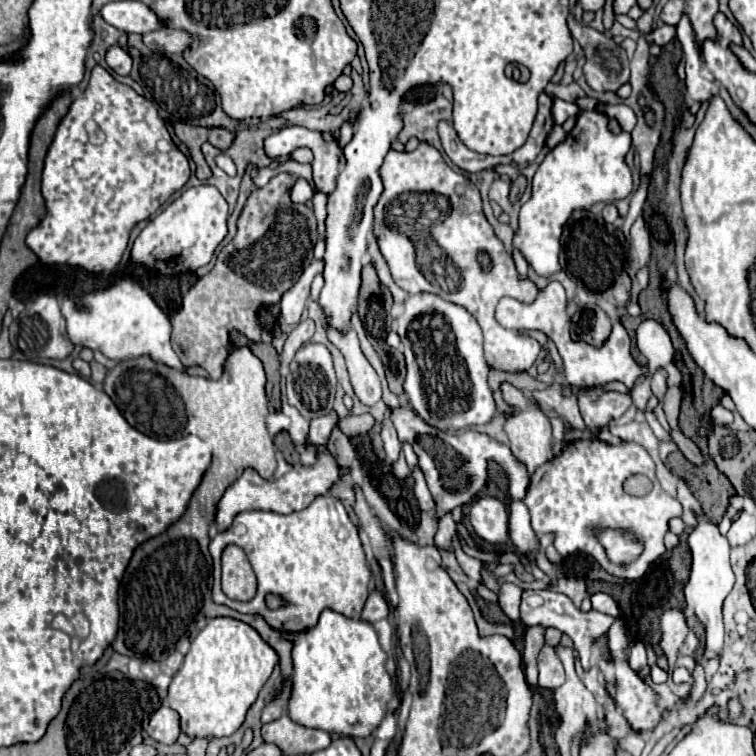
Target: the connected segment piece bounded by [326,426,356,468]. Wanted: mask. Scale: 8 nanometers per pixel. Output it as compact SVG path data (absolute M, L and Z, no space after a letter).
M338 426L334 428L334 432L332 432L332 436L330 436L330 440L328 440L326 446L328 446L330 454L336 458L336 462L340 466L346 466L346 468L354 466L354 462L356 462L356 450L350 444L348 436Z

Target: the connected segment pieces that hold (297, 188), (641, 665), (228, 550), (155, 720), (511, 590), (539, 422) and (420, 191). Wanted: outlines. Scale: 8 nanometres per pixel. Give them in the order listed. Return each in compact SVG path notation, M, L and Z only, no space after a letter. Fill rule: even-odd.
M296 178L294 188L292 188L292 200L296 204L304 204L304 202L308 202L312 198L312 194L314 194L312 186L304 178Z
M636 642L636 646L630 650L630 668L638 672L642 678L650 676L650 666L646 660L646 648L642 642Z
M237 545L227 546L221 556L221 587L228 598L252 600L256 594L256 576Z
M168 706L158 708L152 714L146 732L156 742L174 744L176 738L178 738L178 734L180 734L180 716L178 716L178 712L172 710L172 708L168 708Z
M502 582L502 584L500 584L498 604L500 604L500 608L504 610L504 614L506 614L512 622L518 622L518 618L520 618L520 614L518 614L520 594L522 594L522 588L518 588L518 586L510 584L510 582Z
M502 382L500 386L502 390L502 398L504 402L512 408L508 418L506 418L506 424L504 424L504 432L508 434L508 440L510 440L510 450L512 454L526 464L528 468L528 474L532 474L538 466L542 466L546 460L550 460L554 454L552 454L552 430L550 430L550 418L542 412L542 408L538 406L538 402L534 398L528 398L522 390L518 390L516 386L508 384L508 382Z
M420 142L414 152L390 150L380 176L384 192L374 208L374 236L394 282L408 294L432 292L464 306L484 332L484 358L490 368L504 372L530 370L542 346L528 334L502 328L494 318L494 308L502 296L532 302L538 288L530 278L520 278L512 256L484 218L478 188L464 174L454 172L442 154L426 142ZM478 252L486 252L490 258L488 270L480 266Z

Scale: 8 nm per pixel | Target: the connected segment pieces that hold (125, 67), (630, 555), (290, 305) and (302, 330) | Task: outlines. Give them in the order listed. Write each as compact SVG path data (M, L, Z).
M110 46L106 50L106 64L120 76L128 76L130 68L132 68L130 54L126 50L122 50L120 46Z
M602 528L602 532L598 532L598 540L602 540L606 556L614 564L634 562L642 554L642 540L632 532L622 532L620 528Z
M314 260L300 276L300 280L282 296L280 300L280 316L286 324L298 324L302 310L308 302L308 294L310 294L310 284L314 280L316 274L320 274L324 268L324 260Z
M312 320L300 322L300 324L292 330L292 334L288 336L288 340L286 340L284 348L282 348L280 364L282 364L282 366L288 366L290 360L294 358L294 354L298 352L298 348L300 348L304 342L308 342L308 340L312 338L312 334L314 334L314 322L312 322Z

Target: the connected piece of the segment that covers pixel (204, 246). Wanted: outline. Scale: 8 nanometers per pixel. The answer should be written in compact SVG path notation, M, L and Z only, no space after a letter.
M202 184L188 188L138 234L130 250L130 260L134 264L144 264L146 268L158 270L160 274L176 274L180 270L196 270L206 266L216 246L226 236L226 218L228 204L214 186Z

